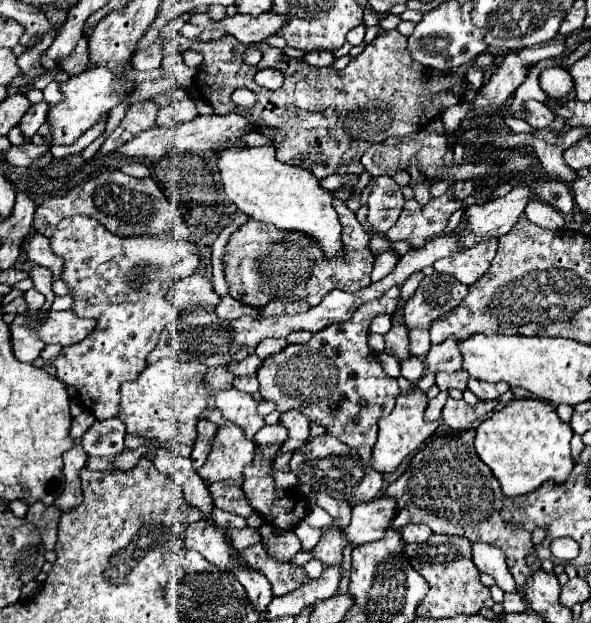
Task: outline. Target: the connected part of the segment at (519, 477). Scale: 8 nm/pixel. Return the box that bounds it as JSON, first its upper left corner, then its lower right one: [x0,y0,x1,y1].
[476,397,574,497]

